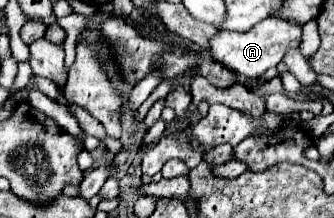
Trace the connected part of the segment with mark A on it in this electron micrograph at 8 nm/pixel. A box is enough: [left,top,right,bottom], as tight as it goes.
[210,16,302,80]

